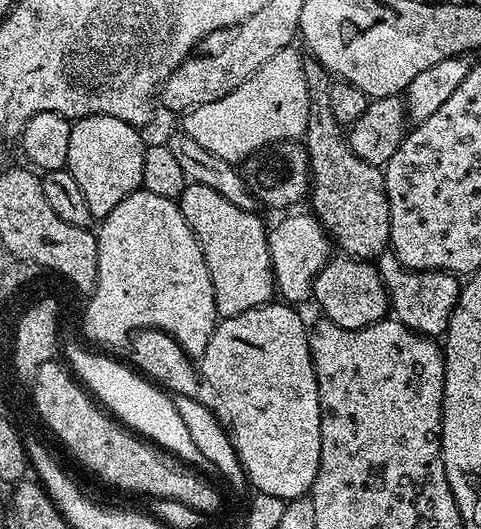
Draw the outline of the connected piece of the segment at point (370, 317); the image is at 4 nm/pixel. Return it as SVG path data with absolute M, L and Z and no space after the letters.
M339 258L340 260L329 259L321 267L320 272L314 278L314 293L316 300L320 303L320 308L325 317L334 321L343 328L365 328L371 324L376 324L379 320L385 319L390 312L390 301L388 299L388 290L384 285L384 278L381 269L375 268L375 263L367 260L358 260L355 258Z

